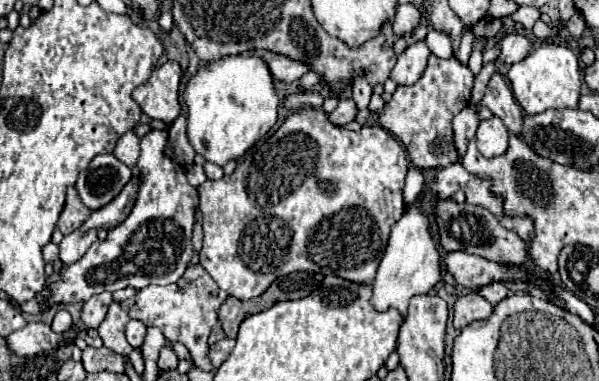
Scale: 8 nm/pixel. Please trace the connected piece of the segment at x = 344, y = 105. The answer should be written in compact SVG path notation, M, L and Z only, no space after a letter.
M340 98L338 108L336 108L332 114L328 114L328 118L330 118L330 122L332 122L332 124L342 126L342 124L352 122L352 120L356 118L356 114L358 114L356 102L354 102L352 98Z

